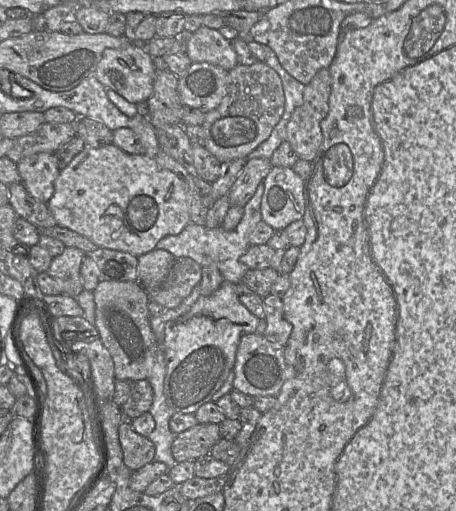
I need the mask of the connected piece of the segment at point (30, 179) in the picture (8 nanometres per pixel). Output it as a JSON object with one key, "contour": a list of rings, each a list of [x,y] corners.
{"contour":[[[37,153],[16,165],[27,192],[34,199],[47,204],[54,193],[54,183],[60,172],[54,153]]]}

